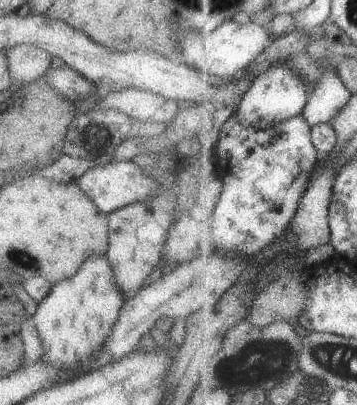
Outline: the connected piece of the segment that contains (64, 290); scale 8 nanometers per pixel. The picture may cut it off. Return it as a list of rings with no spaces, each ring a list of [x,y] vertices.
[[[90,255],[72,278],[61,280],[53,285],[50,294],[39,302],[32,316],[44,350],[40,360],[62,369],[70,369],[67,374],[74,375],[73,367],[84,367],[101,352],[125,301],[119,286],[115,283],[107,255]]]

